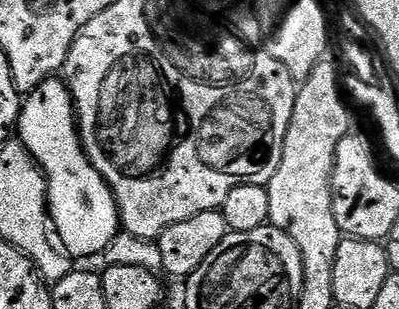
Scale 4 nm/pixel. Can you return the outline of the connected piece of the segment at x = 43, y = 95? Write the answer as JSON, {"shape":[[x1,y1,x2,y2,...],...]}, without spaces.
{"shape":[[53,77,25,95,16,134,46,177,50,215,66,253,74,260,105,255,120,231,118,201,104,176,96,172,82,146,82,136,78,133,78,112,74,108,69,85]]}

